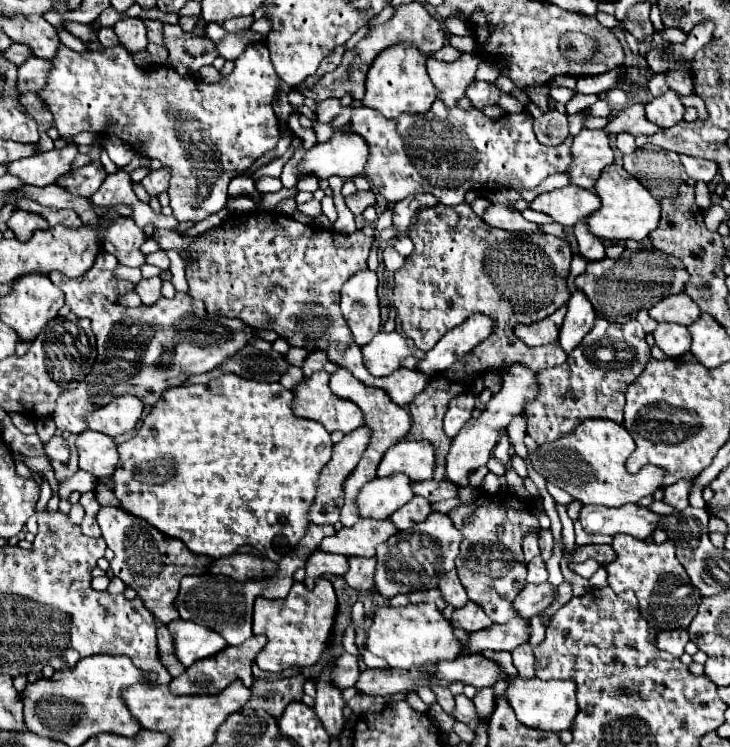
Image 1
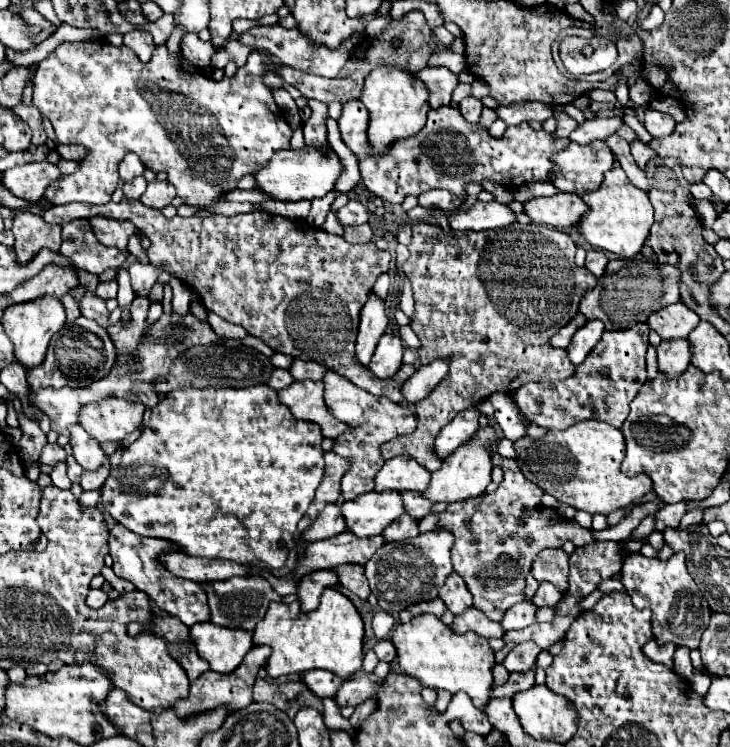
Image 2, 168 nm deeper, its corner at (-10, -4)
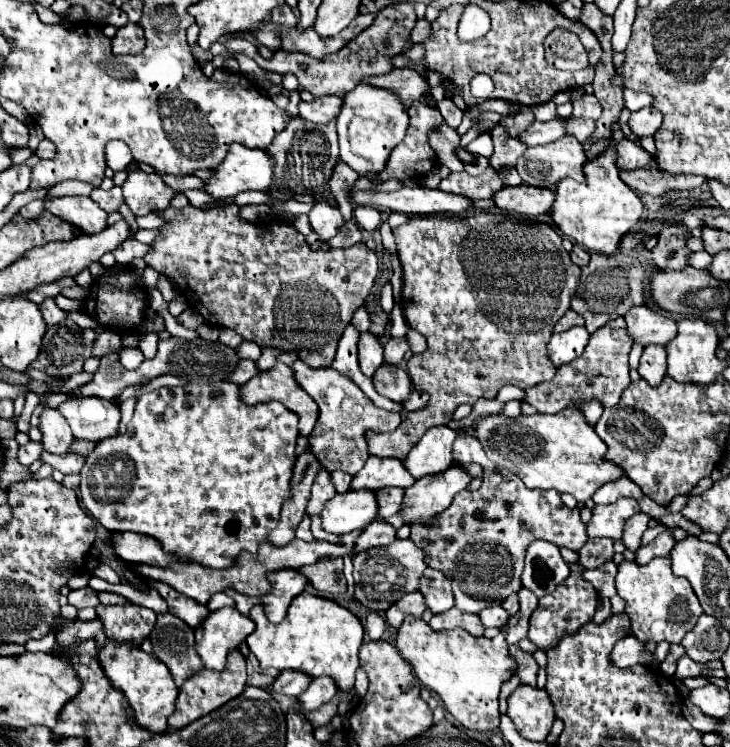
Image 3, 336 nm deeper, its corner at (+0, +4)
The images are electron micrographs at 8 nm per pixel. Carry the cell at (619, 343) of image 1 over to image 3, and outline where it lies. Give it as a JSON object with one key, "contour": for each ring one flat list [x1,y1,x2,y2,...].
{"contour":[[623,317,615,319,613,323,607,323,605,327,601,327,601,331,595,331,591,335,583,355,579,355,567,365,561,365,551,381,543,381,533,387,527,387,523,401,533,405,539,413,557,413,571,405,581,405,593,399,597,399,603,407,613,407,615,403,619,403,621,393,631,383,629,377,631,345,633,345,633,337,629,335]]}

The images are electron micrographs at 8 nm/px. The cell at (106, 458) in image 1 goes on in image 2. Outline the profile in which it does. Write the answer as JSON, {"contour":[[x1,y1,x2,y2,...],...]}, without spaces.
{"contour":[[81,425,71,427,71,431,69,431,69,443,71,443,71,449,73,449,73,459,83,469,89,469,89,471,99,469,105,453,99,447,99,443,93,437,89,437,87,431]]}

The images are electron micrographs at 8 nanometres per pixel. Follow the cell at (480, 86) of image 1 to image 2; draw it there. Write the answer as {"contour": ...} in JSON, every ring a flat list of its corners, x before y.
{"contour":[[467,97,467,99,463,99,457,107,459,107,459,113,461,113,467,121,471,121,471,123,477,123,477,121,479,121,481,109,483,109,483,105,481,105,479,99]]}

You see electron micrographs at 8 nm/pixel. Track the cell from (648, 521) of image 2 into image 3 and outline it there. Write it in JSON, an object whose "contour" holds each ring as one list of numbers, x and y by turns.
{"contour":[[609,537,589,539,579,551,579,561,587,569,595,569,595,567,603,565,605,561,609,561,613,555,615,555,613,539,609,539]]}

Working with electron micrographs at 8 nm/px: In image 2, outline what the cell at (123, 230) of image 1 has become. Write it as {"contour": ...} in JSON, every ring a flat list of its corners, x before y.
{"contour":[[103,215,91,217,87,221,91,223,97,241,107,247,127,249,127,239,135,233,133,223,129,223,129,221,115,221,115,219,107,219]]}

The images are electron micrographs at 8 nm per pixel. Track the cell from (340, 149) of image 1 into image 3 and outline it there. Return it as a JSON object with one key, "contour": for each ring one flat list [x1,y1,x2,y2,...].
{"contour":[[231,143,225,163,215,169,205,191,213,197,235,197,241,191,269,191,275,177,275,159,267,149,249,149]]}

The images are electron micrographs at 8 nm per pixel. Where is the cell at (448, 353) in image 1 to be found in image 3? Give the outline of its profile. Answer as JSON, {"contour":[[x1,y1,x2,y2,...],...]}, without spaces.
{"contour":[[381,365,373,375,373,383,381,395,389,397,395,403,403,403,411,395,411,377,407,377,407,371,403,367]]}

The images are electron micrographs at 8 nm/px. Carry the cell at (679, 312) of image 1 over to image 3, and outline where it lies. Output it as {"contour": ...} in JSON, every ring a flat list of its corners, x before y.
{"contour":[[649,305,631,307,631,311,625,315,625,321,629,325,629,335,633,335,633,341,641,345,665,345,677,335,677,321,661,315]]}

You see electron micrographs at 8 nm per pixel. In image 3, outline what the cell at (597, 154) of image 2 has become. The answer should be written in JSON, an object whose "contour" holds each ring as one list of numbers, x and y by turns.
{"contour":[[565,135,565,139,557,139,543,147,529,147,521,163,517,163,517,171,523,183,551,189,565,177,585,181,585,161,587,155,583,145,573,139,573,135]]}

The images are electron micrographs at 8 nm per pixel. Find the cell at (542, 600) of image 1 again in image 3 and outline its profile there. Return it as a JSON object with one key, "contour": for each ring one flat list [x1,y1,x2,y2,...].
{"contour":[[493,603,493,607,487,607,485,611,481,611,479,617,481,617,483,627,499,627,501,629,509,621,509,613,499,603]]}

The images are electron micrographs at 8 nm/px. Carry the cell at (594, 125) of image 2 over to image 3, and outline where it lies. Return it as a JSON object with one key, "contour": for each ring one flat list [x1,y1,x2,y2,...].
{"contour":[[563,117,551,119,547,123,535,121,523,135,519,135,519,139,525,139,525,143,529,143,529,147,547,145,547,143,561,139,565,135,565,127,567,127,567,119,563,119]]}

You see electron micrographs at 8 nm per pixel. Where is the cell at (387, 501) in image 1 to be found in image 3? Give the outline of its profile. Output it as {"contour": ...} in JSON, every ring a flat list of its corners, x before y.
{"contour":[[349,489,337,493,321,511,323,529,335,535,365,529,377,517,377,497,373,491]]}

